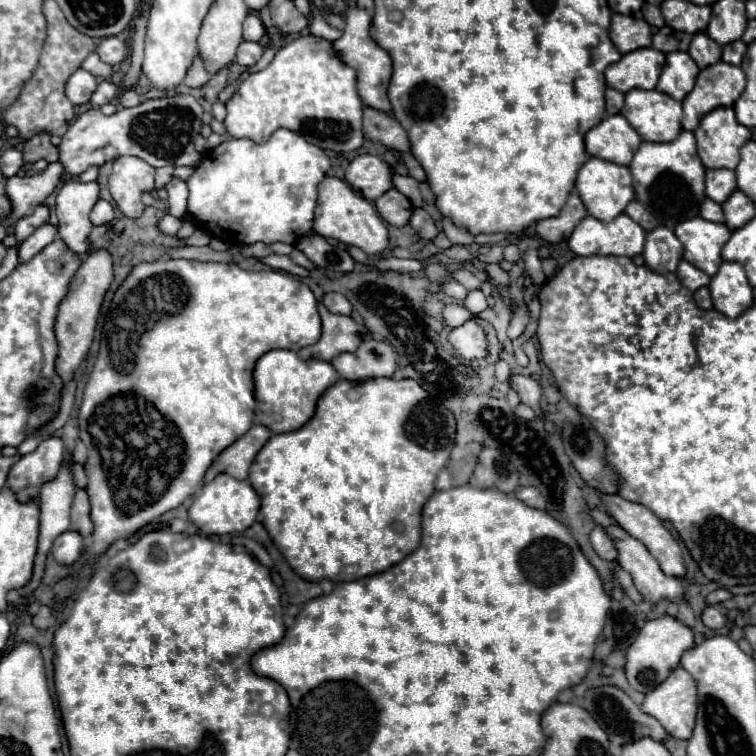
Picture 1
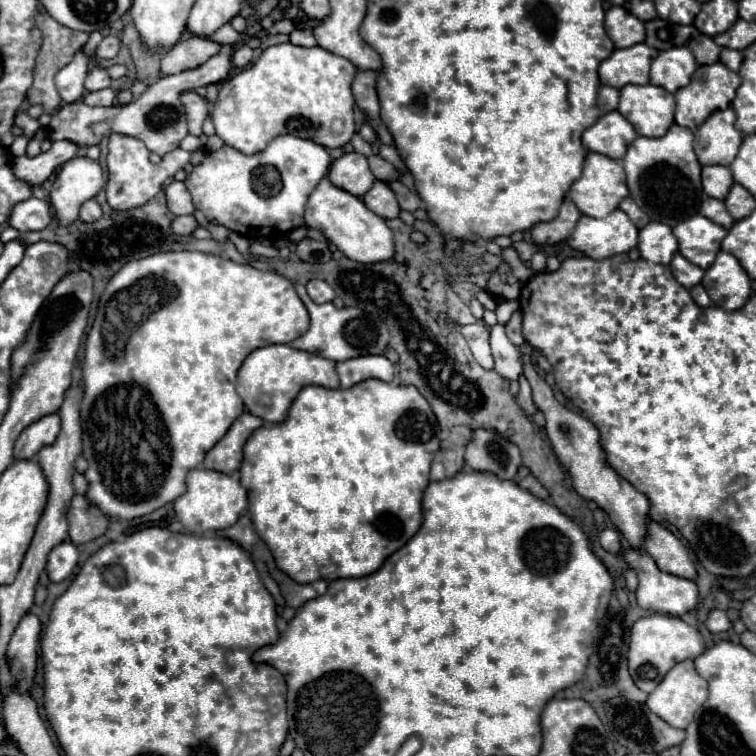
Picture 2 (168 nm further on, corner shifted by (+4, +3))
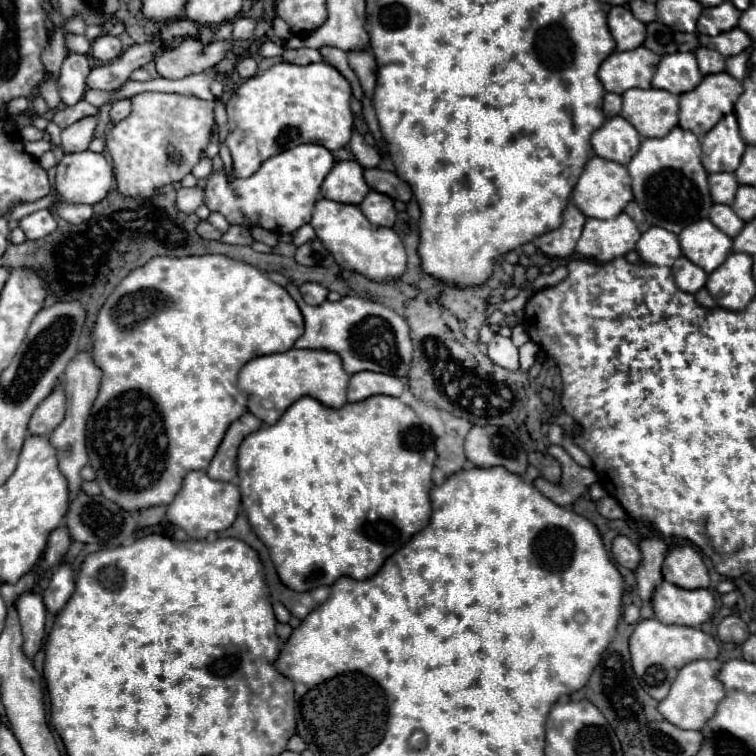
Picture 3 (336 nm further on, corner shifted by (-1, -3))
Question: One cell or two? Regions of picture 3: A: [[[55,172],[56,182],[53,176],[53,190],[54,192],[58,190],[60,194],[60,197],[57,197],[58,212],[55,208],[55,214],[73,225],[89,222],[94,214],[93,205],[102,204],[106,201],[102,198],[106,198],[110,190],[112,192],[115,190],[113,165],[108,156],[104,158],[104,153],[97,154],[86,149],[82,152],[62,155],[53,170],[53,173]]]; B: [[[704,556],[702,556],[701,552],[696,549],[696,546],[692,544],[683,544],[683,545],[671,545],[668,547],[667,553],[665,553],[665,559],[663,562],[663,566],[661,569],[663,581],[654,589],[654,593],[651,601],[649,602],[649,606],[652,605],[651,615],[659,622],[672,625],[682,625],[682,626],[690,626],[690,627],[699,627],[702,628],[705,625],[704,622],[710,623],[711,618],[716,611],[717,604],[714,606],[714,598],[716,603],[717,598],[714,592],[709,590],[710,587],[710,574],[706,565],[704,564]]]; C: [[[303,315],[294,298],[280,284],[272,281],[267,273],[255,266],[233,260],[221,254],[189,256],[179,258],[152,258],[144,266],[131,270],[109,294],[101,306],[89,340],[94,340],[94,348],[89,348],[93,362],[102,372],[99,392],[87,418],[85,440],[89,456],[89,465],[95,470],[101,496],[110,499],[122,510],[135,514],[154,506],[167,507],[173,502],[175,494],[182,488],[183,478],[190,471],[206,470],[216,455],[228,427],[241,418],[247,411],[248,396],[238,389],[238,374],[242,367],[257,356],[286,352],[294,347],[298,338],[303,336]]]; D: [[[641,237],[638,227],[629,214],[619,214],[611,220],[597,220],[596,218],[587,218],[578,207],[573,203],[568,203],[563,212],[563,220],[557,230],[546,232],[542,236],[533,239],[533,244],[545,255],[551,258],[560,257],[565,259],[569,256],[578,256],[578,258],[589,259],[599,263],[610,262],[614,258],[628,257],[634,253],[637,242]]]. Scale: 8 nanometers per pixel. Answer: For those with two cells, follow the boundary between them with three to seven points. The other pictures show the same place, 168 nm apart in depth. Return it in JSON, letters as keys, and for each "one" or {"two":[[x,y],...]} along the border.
{"A":{"two":[[58,200],[60,199],[71,204],[88,203],[92,205]]},"B":{"two":[[663,580],[665,579],[687,589],[708,589]]},"C":"one","D":{"two":[[587,218],[574,247],[575,253]]}}

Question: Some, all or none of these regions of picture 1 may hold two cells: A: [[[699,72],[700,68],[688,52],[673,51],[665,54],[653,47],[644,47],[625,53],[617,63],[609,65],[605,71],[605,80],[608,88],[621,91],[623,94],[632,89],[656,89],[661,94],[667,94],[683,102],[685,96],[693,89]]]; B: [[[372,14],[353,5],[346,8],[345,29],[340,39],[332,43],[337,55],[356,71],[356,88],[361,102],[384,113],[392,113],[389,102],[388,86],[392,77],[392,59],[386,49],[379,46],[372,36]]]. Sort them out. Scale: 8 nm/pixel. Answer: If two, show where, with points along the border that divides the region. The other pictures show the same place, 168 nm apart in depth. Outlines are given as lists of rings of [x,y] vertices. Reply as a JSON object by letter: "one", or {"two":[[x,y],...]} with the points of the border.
{"A":{"two":[[666,54],[655,86],[656,88]]},"B":"one"}

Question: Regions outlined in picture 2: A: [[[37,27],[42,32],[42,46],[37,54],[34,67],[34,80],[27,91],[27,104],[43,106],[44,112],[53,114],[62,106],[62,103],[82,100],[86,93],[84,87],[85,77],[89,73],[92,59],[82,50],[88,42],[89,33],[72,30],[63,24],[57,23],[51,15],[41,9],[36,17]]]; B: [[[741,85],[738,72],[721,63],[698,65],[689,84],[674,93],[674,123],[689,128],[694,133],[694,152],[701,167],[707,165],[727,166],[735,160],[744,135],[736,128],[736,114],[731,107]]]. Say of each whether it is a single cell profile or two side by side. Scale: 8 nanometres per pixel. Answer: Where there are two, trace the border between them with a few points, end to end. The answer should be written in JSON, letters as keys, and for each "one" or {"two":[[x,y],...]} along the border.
{"A":{"two":[[81,49],[53,78],[54,86],[62,102]]},"B":{"two":[[730,107],[717,109],[693,132]]}}

